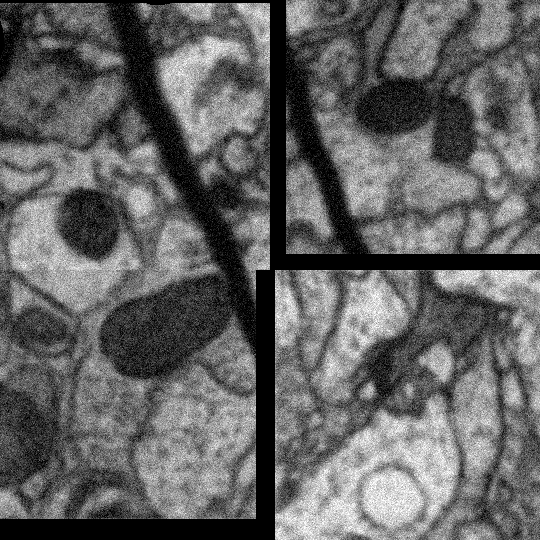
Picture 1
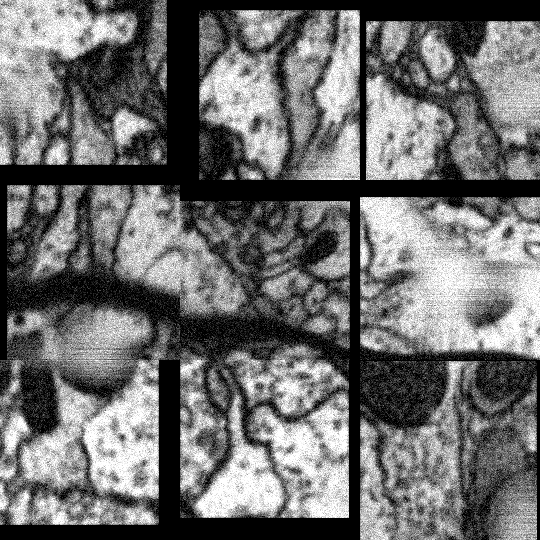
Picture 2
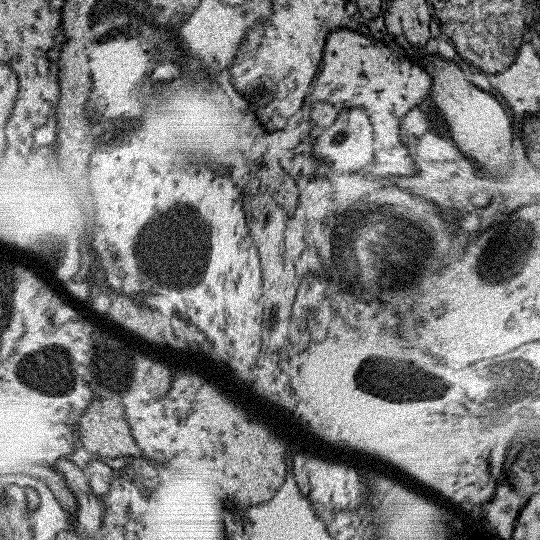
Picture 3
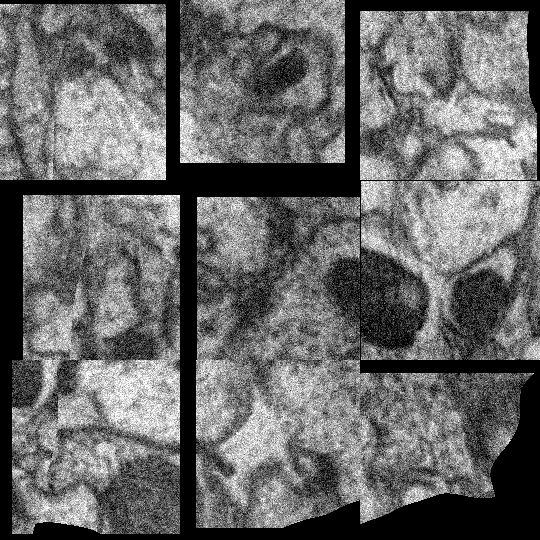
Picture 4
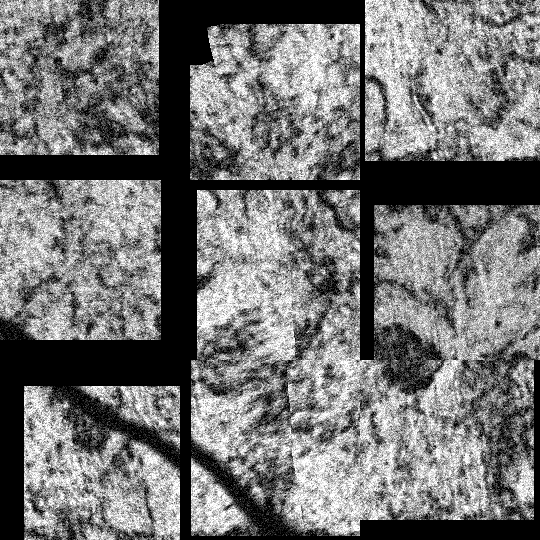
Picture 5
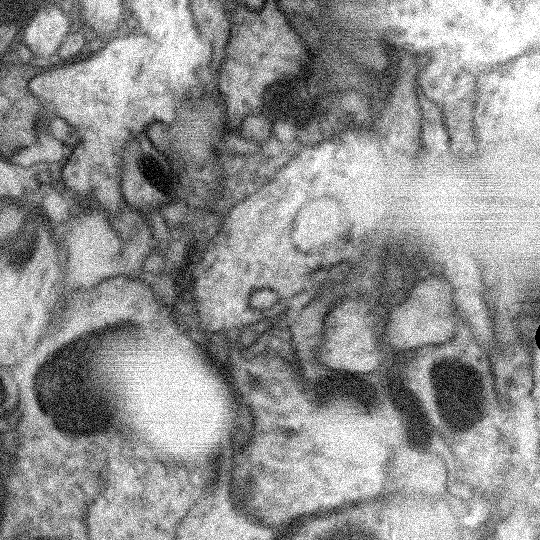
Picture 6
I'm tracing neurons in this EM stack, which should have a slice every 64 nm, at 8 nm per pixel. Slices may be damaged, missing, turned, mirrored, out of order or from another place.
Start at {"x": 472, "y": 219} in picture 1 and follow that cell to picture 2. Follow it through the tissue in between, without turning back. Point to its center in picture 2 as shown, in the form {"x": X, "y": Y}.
{"x": 19, "y": 513}

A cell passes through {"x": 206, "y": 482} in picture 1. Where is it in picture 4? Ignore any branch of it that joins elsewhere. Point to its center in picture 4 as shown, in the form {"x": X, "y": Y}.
{"x": 346, "y": 413}

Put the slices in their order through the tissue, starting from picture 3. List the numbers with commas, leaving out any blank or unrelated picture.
3, 5, 4, 6, 2, 1

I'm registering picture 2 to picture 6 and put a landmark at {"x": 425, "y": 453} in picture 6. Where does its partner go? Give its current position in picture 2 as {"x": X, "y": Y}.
{"x": 34, "y": 433}

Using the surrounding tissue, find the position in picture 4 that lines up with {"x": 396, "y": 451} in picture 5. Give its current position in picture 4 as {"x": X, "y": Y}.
{"x": 372, "y": 414}

